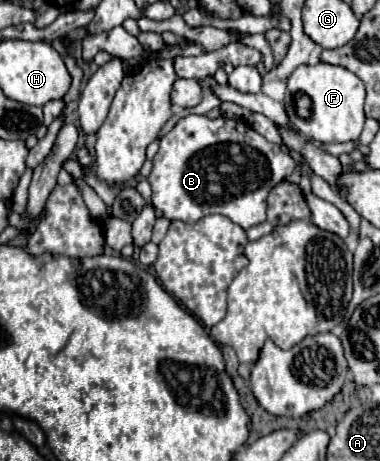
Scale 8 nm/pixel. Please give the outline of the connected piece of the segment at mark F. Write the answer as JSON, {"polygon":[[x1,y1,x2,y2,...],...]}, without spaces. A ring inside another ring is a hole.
{"polygon":[[318,62,316,66,298,66,294,74,288,78,288,92,286,92,286,112,292,122,292,126,298,128,300,134,306,138,312,138,322,144,330,142,354,142,360,138,360,132,364,128,364,84,362,80,342,68,342,66,332,66,332,64,322,64],[296,94,306,94,312,100,310,106,310,118,302,118,296,112]]}

